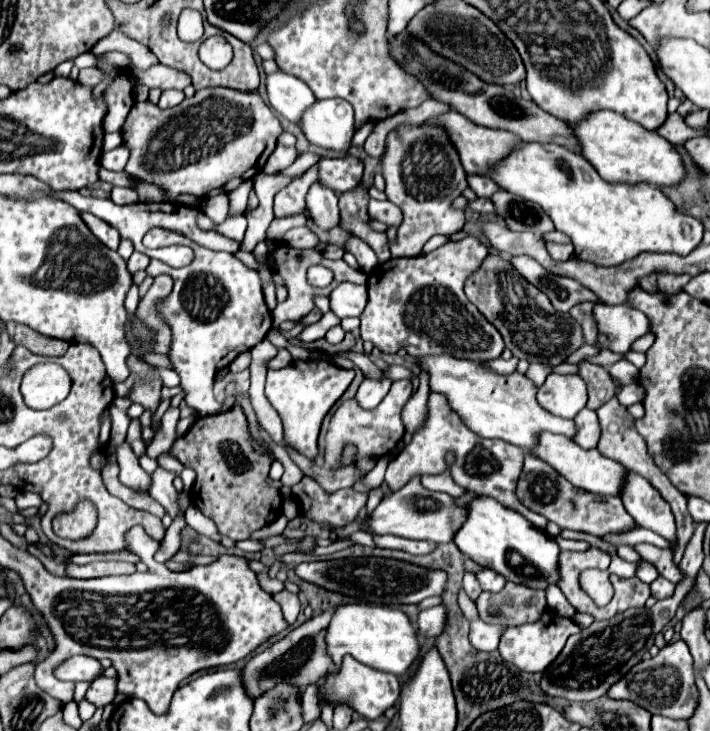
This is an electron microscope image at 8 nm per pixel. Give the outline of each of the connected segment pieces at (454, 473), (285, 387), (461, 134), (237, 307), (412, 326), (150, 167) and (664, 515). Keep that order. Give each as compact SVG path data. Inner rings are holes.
M438 392L430 394L428 406L430 406L430 414L426 424L414 434L412 442L388 464L388 470L386 470L388 486L392 490L398 490L408 480L412 480L412 476L424 476L424 474L436 476L436 474L448 472L444 454L452 450L456 452L456 464L450 468L450 476L458 486L470 492L476 492L480 496L490 496L498 500L502 506L520 512L530 524L544 530L546 528L544 516L524 508L524 504L520 504L520 500L514 494L518 476L522 472L524 452L520 448L514 448L512 444L506 444L504 440L484 440L482 436L472 434L472 430L468 430L468 426L460 420L460 416L456 416L456 412L448 408L448 400L444 400L444 396L440 396Z
M292 362L280 370L268 370L266 378L266 398L278 410L284 422L284 438L290 446L294 446L300 454L310 460L318 454L318 432L324 416L332 408L332 404L344 394L344 390L354 380L355 370L344 370L338 366L330 366L328 362Z
M454 110L448 112L448 114L442 114L438 118L432 118L428 122L440 122L448 130L450 140L454 142L456 150L460 152L462 166L464 166L464 170L468 174L490 174L492 172L492 166L500 164L500 160L504 160L504 156L508 156L508 150L512 150L520 142L512 132L492 130L492 128L484 128L484 126L472 124L466 116L460 116Z
M152 228L144 236L146 248L162 248L172 244L190 246L196 252L194 264L178 270L154 260L146 272L148 276L168 274L174 280L170 296L156 302L158 314L172 332L168 360L172 362L174 372L180 376L180 388L186 392L186 404L196 408L200 416L208 416L220 410L220 402L216 402L212 394L214 376L238 354L262 342L272 330L272 318L264 302L258 272L242 264L234 254L208 250L192 242L188 236L166 228Z
M474 236L448 242L428 254L392 258L368 274L368 304L360 316L360 336L384 354L406 348L410 356L456 356L462 360L494 360L504 350L500 332L466 298L464 280L488 256L490 248Z
M202 88L192 98L184 98L174 108L160 110L152 102L136 102L128 114L128 120L122 128L122 138L130 150L130 160L126 172L130 176L142 178L146 182L156 182L166 188L166 200L174 202L180 194L194 194L198 198L210 198L218 192L232 192L244 180L254 178L278 144L278 136L284 132L280 120L264 104L258 92L236 92L232 88Z
M628 472L626 486L622 490L622 502L638 526L660 534L670 542L672 548L676 546L676 520L672 516L672 510L656 492L656 488L648 484L648 480L634 472Z

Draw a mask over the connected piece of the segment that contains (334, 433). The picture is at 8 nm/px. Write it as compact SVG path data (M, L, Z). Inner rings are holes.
M396 380L386 394L386 398L374 408L374 410L364 410L356 398L346 400L338 406L336 418L330 422L330 430L326 434L326 446L324 446L324 462L330 470L342 468L342 456L344 448L348 444L356 446L356 456L354 462L360 462L362 458L384 458L388 456L396 444L404 436L404 424L402 424L402 408L412 396L412 382L410 380Z

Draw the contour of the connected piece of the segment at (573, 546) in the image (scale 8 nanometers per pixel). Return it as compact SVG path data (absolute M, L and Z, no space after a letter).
M559 536L555 537L555 540L558 542L561 550L584 551L591 548L591 545L586 541L567 540Z

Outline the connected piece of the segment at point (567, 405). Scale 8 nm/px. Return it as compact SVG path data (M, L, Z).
M552 372L552 374L546 378L546 382L538 388L536 400L540 402L540 406L542 406L544 410L548 410L548 412L554 414L554 416L574 418L574 416L586 406L586 400L588 400L588 396L586 396L586 384L584 384L584 380L582 380L578 374L566 374L566 376L562 376L562 374Z

